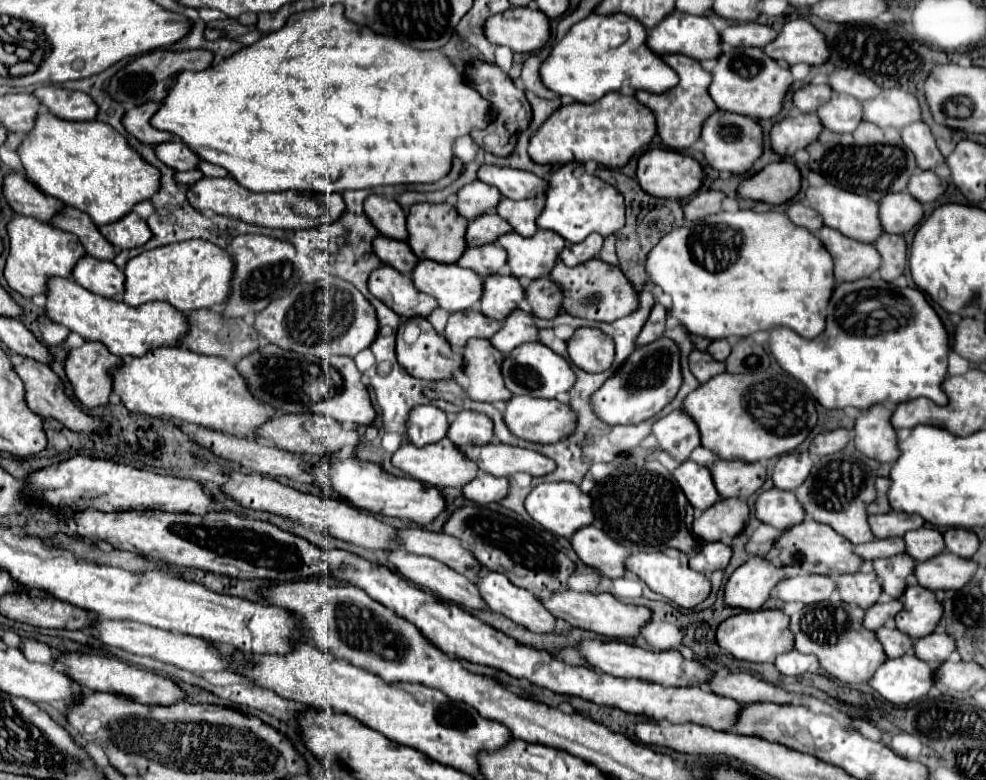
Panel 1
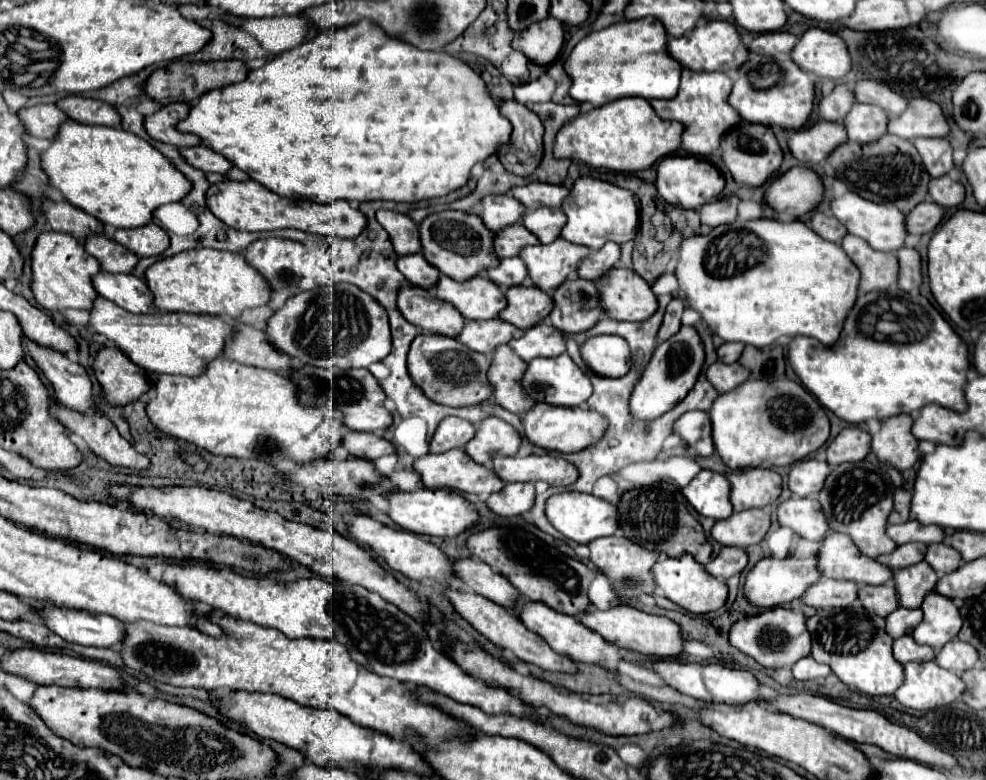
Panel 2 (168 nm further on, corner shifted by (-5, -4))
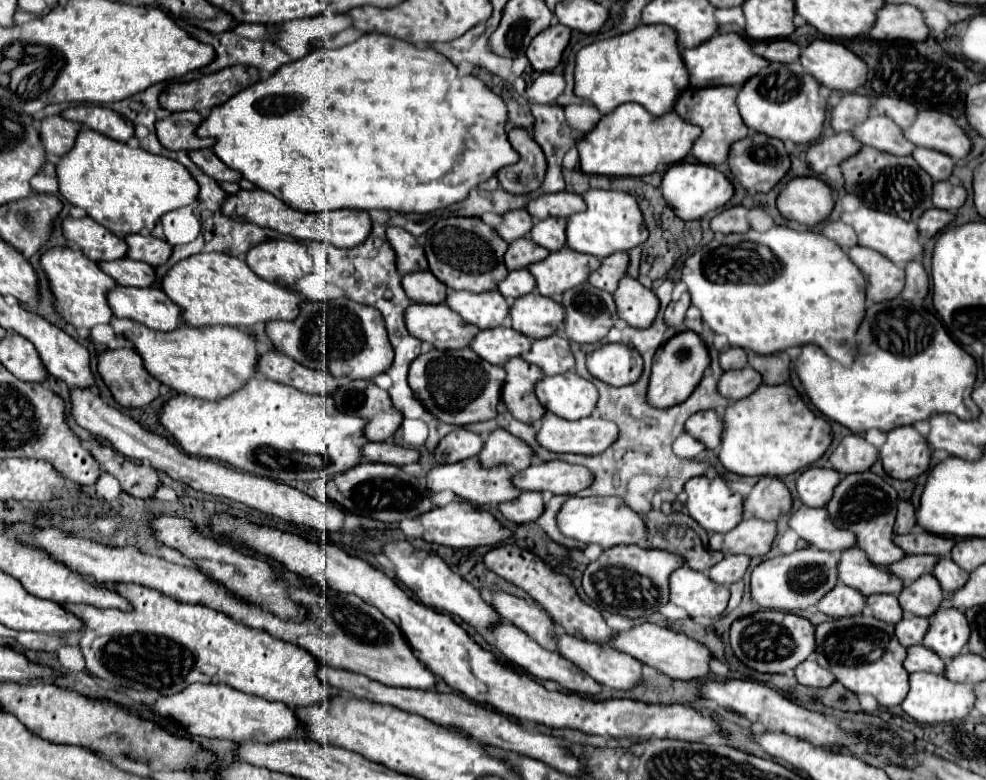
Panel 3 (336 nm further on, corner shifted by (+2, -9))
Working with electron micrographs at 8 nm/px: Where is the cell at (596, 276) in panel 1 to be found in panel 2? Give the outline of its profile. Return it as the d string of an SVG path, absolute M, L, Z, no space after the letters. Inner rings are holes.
M615 268L599 284L599 296L607 316L613 320L647 320L659 304L651 286L629 268Z

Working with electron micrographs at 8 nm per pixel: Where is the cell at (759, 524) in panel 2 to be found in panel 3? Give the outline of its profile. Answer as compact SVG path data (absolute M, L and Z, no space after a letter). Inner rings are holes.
M762 519L740 521L728 533L714 533L710 537L710 549L722 551L724 555L748 555L762 557L768 553L770 543L776 537L776 523Z

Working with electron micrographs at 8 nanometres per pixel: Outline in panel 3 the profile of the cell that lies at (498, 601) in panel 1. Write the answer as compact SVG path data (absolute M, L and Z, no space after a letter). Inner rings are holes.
M562 633L562 635L556 635L556 647L558 647L558 653L564 655L566 659L570 659L572 663L576 663L576 667L580 667L582 671L586 671L594 681L598 681L600 685L606 685L606 687L612 687L612 689L632 689L640 683L642 679L642 663L636 661L634 657L626 655L626 653L620 653L616 651L614 647L610 647L608 643L606 645L600 645L600 643L588 643L586 639L578 639L574 635L568 635L568 633Z

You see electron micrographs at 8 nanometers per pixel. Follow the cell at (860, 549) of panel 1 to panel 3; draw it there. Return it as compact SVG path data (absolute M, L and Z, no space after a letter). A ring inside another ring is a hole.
M906 555L906 559L900 559L892 565L888 565L888 571L894 573L904 583L912 583L920 575L930 573L932 567L936 565L936 561L938 561L936 555Z

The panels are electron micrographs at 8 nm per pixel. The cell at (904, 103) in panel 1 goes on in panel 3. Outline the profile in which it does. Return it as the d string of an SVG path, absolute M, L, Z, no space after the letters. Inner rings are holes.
M918 111L916 121L904 129L904 137L914 145L948 153L954 159L962 159L970 151L966 133L954 123L950 115L942 111Z

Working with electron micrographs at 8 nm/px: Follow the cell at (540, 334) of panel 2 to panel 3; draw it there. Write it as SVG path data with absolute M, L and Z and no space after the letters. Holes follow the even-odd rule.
M556 333L544 339L536 339L532 343L532 351L528 351L528 355L522 355L522 359L540 367L544 375L566 373L574 367L574 357L568 339Z

